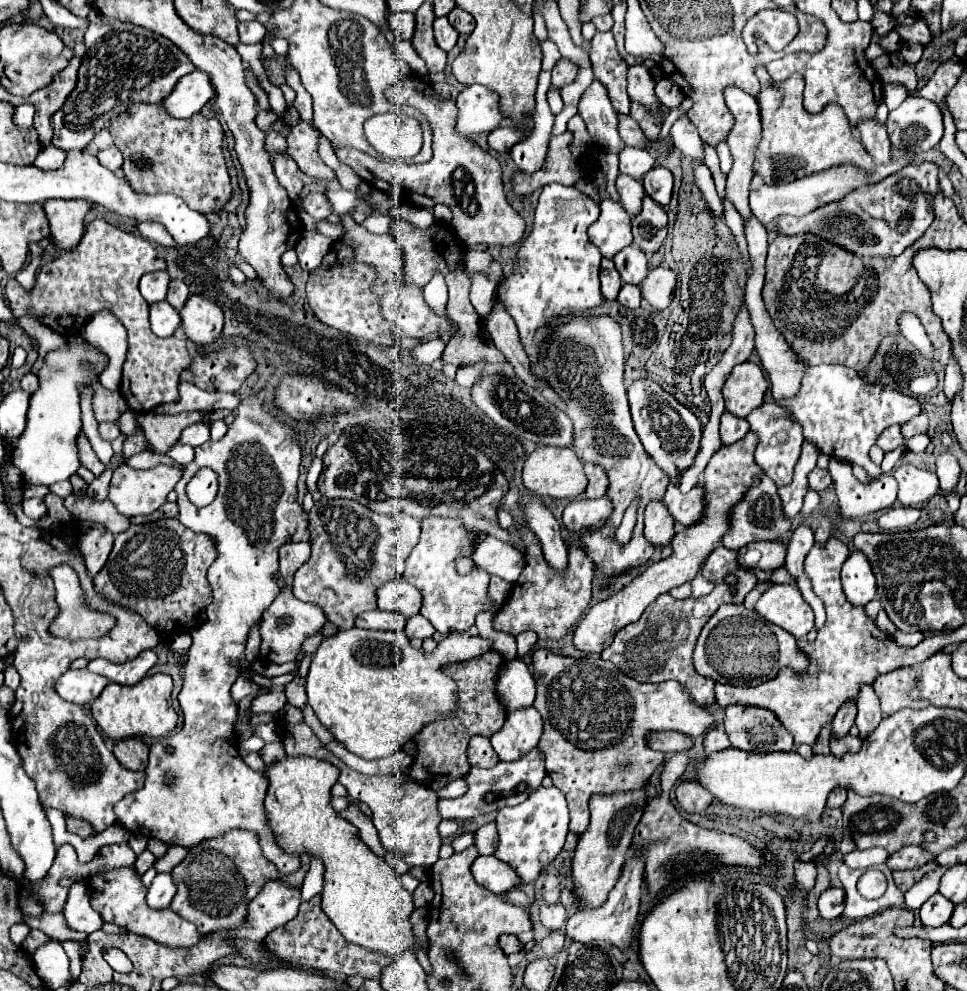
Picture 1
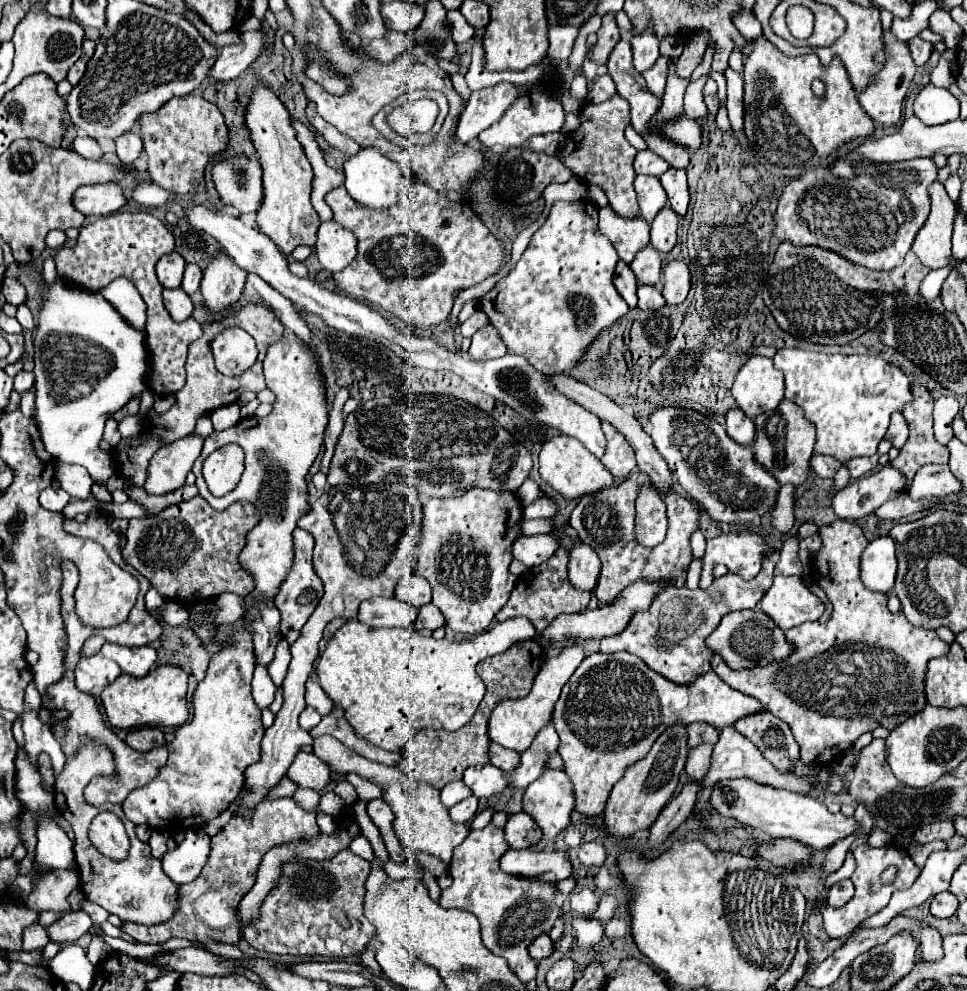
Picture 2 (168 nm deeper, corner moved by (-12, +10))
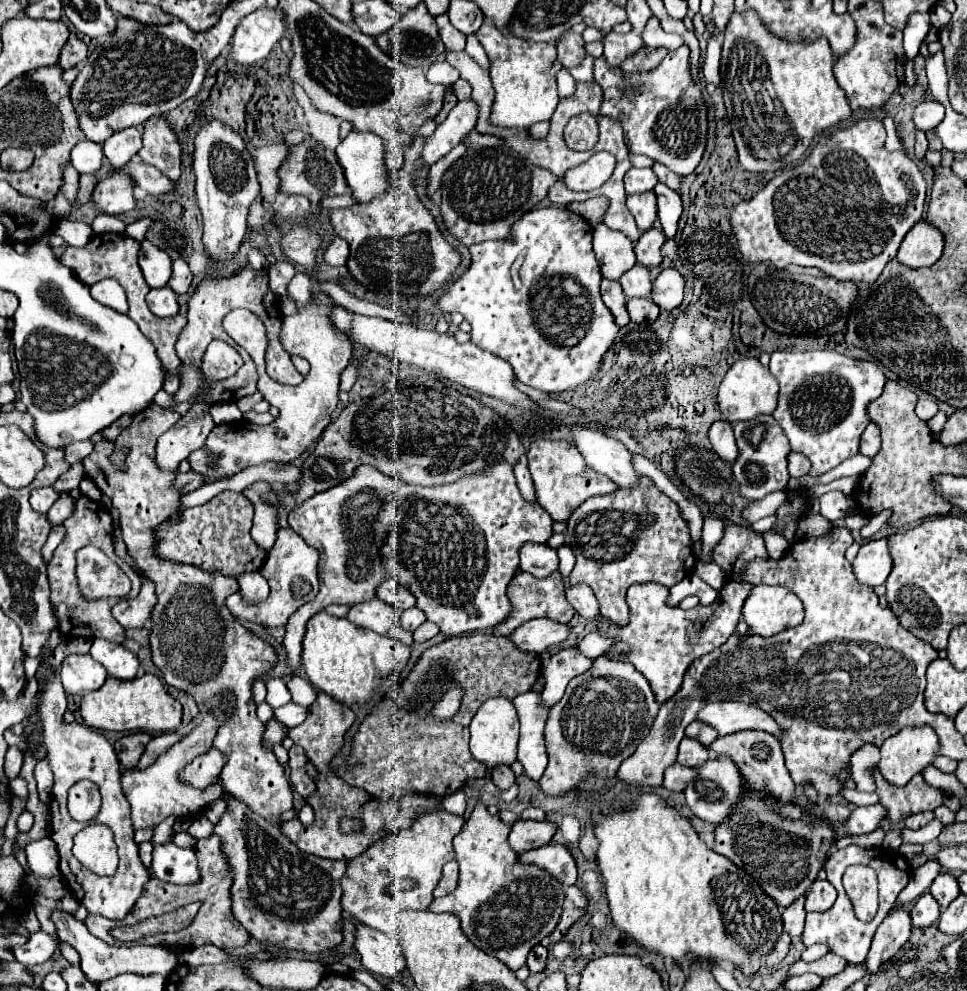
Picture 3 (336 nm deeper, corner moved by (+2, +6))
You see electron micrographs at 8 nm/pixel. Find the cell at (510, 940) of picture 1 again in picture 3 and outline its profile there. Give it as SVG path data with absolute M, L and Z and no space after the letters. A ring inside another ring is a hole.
M537 944L527 956L527 966L531 972L541 972L545 968L545 960L547 960L547 948Z

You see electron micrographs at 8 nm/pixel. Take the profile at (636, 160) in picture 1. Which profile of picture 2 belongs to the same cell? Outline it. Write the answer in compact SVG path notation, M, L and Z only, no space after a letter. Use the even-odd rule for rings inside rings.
M643 150L635 158L635 174L645 174L645 176L661 176L669 170L669 164L663 162L657 154L651 154L651 150Z

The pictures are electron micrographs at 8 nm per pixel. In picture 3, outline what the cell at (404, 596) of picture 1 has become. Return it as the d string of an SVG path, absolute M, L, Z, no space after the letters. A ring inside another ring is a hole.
M385 578L385 582L377 588L377 598L399 610L407 610L415 606L413 594L405 586L401 586L395 578Z

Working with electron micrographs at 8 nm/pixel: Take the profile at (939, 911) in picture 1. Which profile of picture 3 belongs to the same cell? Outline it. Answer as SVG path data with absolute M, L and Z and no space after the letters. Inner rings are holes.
M925 892L925 894L921 894L921 896L917 898L917 902L915 902L913 910L911 910L913 926L927 928L927 926L931 926L935 920L939 920L939 914L941 914L941 910L939 910L937 900L935 900L929 892Z

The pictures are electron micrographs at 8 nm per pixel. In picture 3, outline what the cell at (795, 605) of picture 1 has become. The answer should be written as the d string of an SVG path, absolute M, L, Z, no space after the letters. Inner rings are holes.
M753 586L743 606L743 618L753 634L773 636L803 622L803 602L783 586Z

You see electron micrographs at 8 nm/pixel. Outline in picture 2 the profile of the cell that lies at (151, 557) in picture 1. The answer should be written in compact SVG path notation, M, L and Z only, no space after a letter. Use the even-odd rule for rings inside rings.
M195 496L187 502L165 508L153 518L145 518L145 520L131 518L129 528L125 532L127 542L123 548L123 556L165 598L179 598L179 602L189 604L189 596L193 596L195 590L199 590L203 598L217 598L223 592L235 592L239 596L247 596L249 592L253 592L255 582L253 576L239 564L239 552L245 548L247 532L255 524L259 524L259 520L261 520L261 512L251 502L235 502L219 512L213 510L201 496Z

